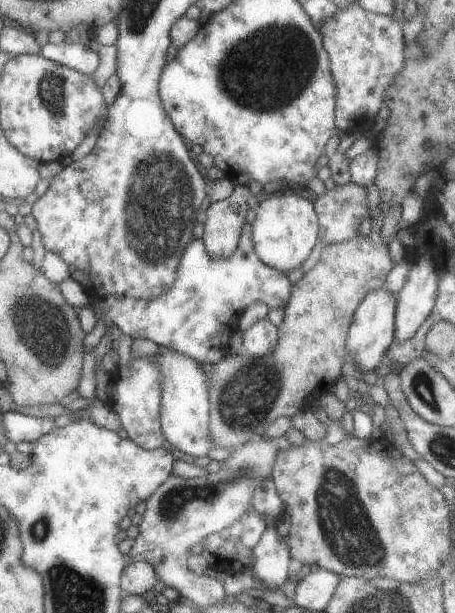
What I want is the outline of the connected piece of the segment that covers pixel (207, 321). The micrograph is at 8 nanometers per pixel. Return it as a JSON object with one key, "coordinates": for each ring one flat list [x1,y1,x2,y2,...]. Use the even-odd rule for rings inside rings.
{"coordinates":[[195,223,191,239,184,247,172,286,152,300,127,296,106,295,88,298,88,306,98,305,105,320,110,321,122,335,147,338,157,346,189,356,199,363,214,364,230,352,227,340,236,328,239,316,255,302,268,308,283,308,291,287,286,274,262,264,254,254,251,225,242,225,236,246,229,257,215,259,203,247,203,226]]}

